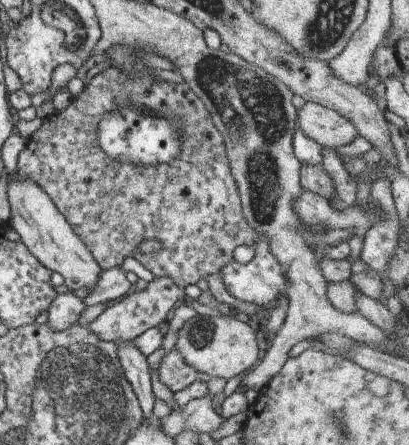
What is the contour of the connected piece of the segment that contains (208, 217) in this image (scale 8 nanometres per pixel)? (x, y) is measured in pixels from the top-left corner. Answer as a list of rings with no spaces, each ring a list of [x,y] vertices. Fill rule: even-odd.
[[[109,66],[106,70],[94,75],[78,95],[71,97],[70,103],[65,109],[56,110],[43,119],[43,123],[39,129],[35,130],[27,139],[26,146],[17,156],[16,163],[17,175],[22,178],[32,179],[49,196],[53,205],[55,205],[59,210],[59,213],[62,213],[62,216],[66,219],[67,225],[70,225],[70,228],[74,231],[75,235],[77,235],[77,237],[86,245],[87,249],[89,249],[92,258],[97,262],[97,265],[101,270],[119,267],[124,256],[130,255],[154,276],[167,276],[168,278],[171,278],[171,281],[178,288],[183,290],[186,285],[195,284],[199,279],[205,280],[209,275],[220,275],[222,267],[226,266],[227,262],[232,260],[233,249],[235,249],[237,245],[248,245],[251,247],[256,243],[256,238],[258,237],[256,231],[253,231],[244,220],[240,208],[240,199],[235,187],[234,179],[230,172],[232,167],[224,143],[222,142],[221,134],[217,131],[216,126],[213,125],[206,107],[191,89],[189,89],[189,86],[185,82],[175,83],[175,105],[173,105],[173,103],[169,103],[169,89],[163,87],[163,79],[160,79],[158,76],[153,78],[146,76],[126,78],[126,75],[122,74],[117,68]],[[124,104],[127,106],[131,105],[137,110],[148,112],[151,116],[159,116],[159,113],[161,113],[160,117],[163,117],[163,119],[171,120],[172,118],[176,118],[179,126],[185,127],[185,131],[183,131],[183,135],[180,137],[180,145],[182,148],[174,159],[170,159],[168,162],[161,162],[160,164],[151,164],[150,166],[134,166],[127,160],[114,160],[106,153],[103,153],[96,134],[98,123],[103,116],[109,112],[113,112],[116,108],[119,108]],[[101,189],[107,189],[103,195],[125,195],[125,193],[127,193],[127,195],[133,195],[135,199],[141,201],[141,205],[93,205],[93,203],[107,203],[107,201],[93,201],[93,199],[97,197],[97,193],[101,193]],[[145,239],[155,239],[155,241],[159,241],[159,250],[151,253],[151,255],[147,252],[140,252],[139,243],[145,241]]]

